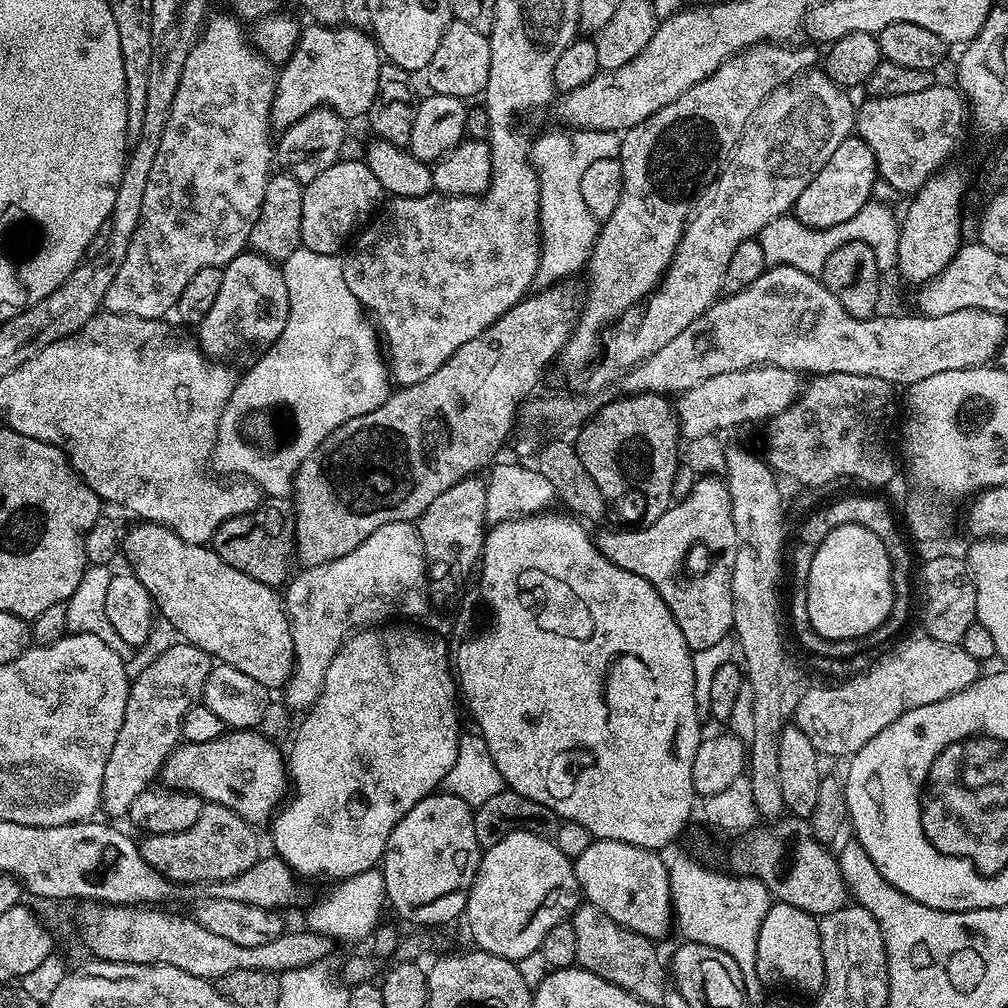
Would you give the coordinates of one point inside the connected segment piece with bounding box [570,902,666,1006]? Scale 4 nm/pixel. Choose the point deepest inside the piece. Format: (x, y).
(627, 960)

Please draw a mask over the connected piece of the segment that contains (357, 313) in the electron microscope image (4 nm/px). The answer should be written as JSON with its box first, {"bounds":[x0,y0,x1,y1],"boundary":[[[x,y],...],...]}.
{"bounds":[229,246,390,431],"boundary":[[[301,246],[298,250],[294,250],[294,254],[290,254],[288,260],[283,261],[282,271],[286,278],[286,290],[290,302],[286,326],[280,337],[257,359],[261,360],[244,377],[242,375],[239,377],[236,389],[233,390],[232,396],[229,398],[232,401],[232,408],[248,408],[248,404],[260,404],[260,400],[304,400],[304,415],[301,418],[316,420],[316,428],[331,428],[332,431],[338,430],[338,426],[342,426],[344,422],[350,422],[350,418],[358,418],[362,414],[370,414],[370,410],[378,410],[378,406],[382,406],[382,402],[386,402],[390,395],[390,387],[388,388],[390,368],[386,363],[386,356],[382,351],[382,344],[378,339],[378,332],[373,321],[366,315],[366,309],[358,302],[358,298],[354,298],[354,294],[350,294],[350,286],[346,286],[343,259],[339,255],[318,254]]]}

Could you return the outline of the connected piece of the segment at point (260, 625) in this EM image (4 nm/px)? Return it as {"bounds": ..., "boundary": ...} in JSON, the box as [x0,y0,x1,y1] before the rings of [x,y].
{"bounds":[122,522,296,690],"boundary":[[[136,522],[123,537],[122,552],[125,557],[128,555],[127,567],[132,575],[146,586],[155,611],[159,615],[161,612],[169,626],[177,628],[187,643],[198,645],[219,663],[234,666],[234,670],[242,670],[242,674],[250,674],[254,682],[262,682],[266,689],[280,690],[288,683],[296,665],[294,638],[281,593],[276,593],[273,585],[258,582],[250,578],[250,574],[242,574],[242,570],[234,570],[234,566],[222,562],[211,547],[186,542],[161,524]]]}

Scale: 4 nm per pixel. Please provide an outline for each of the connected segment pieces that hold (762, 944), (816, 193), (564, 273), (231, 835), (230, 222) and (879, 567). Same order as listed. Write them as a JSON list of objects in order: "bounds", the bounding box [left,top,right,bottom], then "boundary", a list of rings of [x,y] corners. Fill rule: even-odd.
[{"bounds":[755,901,825,993],"boundary":[[[775,901],[768,908],[759,930],[755,969],[761,985],[792,986],[819,993],[825,982],[825,960],[822,958],[819,921],[808,912]]]},{"bounds":[794,136,877,228],"boundary":[[[848,136],[842,146],[838,146],[838,150],[830,154],[826,166],[822,166],[822,170],[814,174],[810,186],[806,186],[802,194],[798,194],[794,215],[811,228],[838,226],[854,218],[854,214],[858,214],[858,210],[862,210],[862,206],[866,206],[873,199],[873,188],[877,179],[874,150],[870,150],[870,146],[861,136]]]},{"bounds":[530,128,621,288],"boundary":[[[577,128],[560,130],[564,132],[548,132],[531,141],[530,159],[536,169],[536,177],[540,183],[540,265],[536,271],[536,284],[540,288],[549,288],[561,280],[573,277],[576,271],[583,269],[592,255],[592,247],[596,245],[598,222],[594,214],[590,214],[585,199],[582,198],[582,176],[590,162],[598,158],[619,157],[621,137],[614,132]]]},{"bounds":[138,803,261,886],"boundary":[[[205,803],[202,814],[198,814],[198,822],[194,822],[188,830],[178,830],[178,834],[145,835],[138,847],[145,862],[172,881],[173,885],[207,886],[234,878],[261,859],[260,840],[256,832],[257,829],[234,814],[234,810],[221,804]]]},{"bounds":[103,15,276,320],"boundary":[[[235,15],[214,16],[203,25],[196,44],[186,58],[186,66],[182,70],[182,78],[178,82],[178,90],[174,94],[174,106],[170,110],[170,118],[166,118],[166,130],[162,130],[162,143],[158,145],[158,154],[154,154],[154,166],[150,169],[150,179],[146,181],[146,194],[142,197],[142,210],[138,218],[138,226],[130,238],[130,250],[126,250],[126,258],[122,258],[122,267],[118,270],[118,278],[114,278],[114,282],[110,282],[110,290],[104,299],[103,307],[114,314],[126,314],[147,320],[159,320],[167,317],[167,312],[169,315],[175,309],[178,298],[182,298],[182,290],[190,283],[190,278],[194,278],[194,274],[198,274],[198,270],[203,268],[223,269],[224,265],[245,251],[248,248],[250,230],[258,218],[260,207],[264,201],[268,177],[273,175],[274,132],[270,127],[270,121],[272,103],[276,97],[274,65],[259,48],[250,43],[249,33],[248,36],[244,33],[245,25]]]},{"bounds":[808,524,896,640],"boundary":[[[843,524],[816,548],[808,575],[810,626],[827,640],[854,640],[875,633],[892,614],[896,588],[892,584],[892,559],[878,534],[866,526]]]}]

